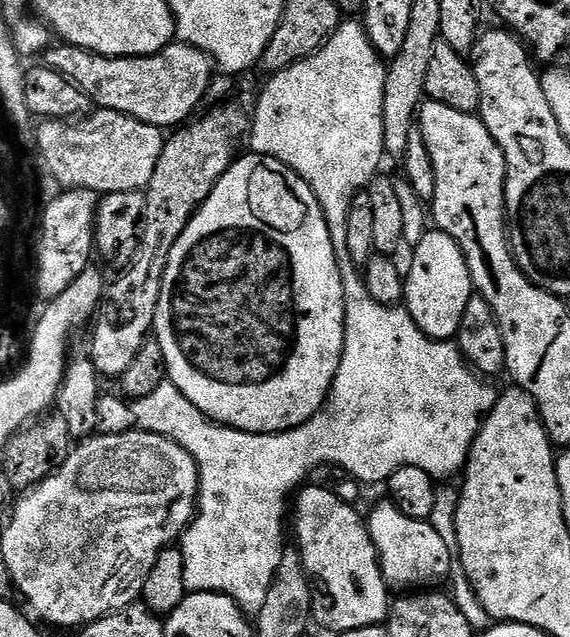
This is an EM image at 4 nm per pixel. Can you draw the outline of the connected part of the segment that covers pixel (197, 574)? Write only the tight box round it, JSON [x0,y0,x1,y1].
[132,19,500,615]

